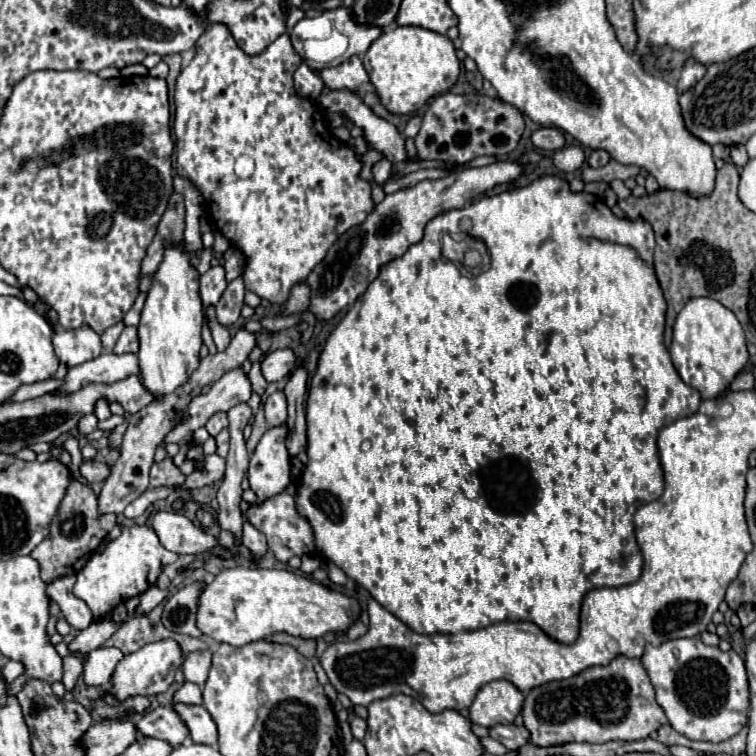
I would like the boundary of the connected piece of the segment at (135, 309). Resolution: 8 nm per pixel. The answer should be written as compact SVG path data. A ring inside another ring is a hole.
M140 293L135 300L132 308L126 313L123 318L125 326L138 326L140 322L140 314L143 309L147 293Z

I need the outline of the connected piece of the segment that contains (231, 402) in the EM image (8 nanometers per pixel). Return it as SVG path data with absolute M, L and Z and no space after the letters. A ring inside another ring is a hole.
M241 367L227 371L219 381L211 385L209 393L191 399L181 423L169 431L165 441L167 443L183 443L183 439L187 441L189 435L195 429L203 427L213 413L229 411L231 407L249 401L249 397L251 397L251 381L247 373Z

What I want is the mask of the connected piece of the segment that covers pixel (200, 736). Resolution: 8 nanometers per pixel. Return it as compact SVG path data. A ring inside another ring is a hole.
M173 705L173 709L181 715L185 725L189 727L189 737L193 743L203 743L203 745L217 745L217 723L209 715L209 711L201 705Z

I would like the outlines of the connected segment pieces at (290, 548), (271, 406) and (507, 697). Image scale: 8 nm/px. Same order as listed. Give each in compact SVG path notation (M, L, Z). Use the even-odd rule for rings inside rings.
M287 487L283 493L267 499L261 505L251 505L247 511L247 519L267 537L269 549L275 553L279 561L289 561L293 555L305 555L313 551L313 531L307 519L303 519L295 509L295 487Z
M275 389L267 399L265 399L265 419L271 427L275 425L283 425L287 421L287 401L285 401L285 393L281 389Z
M505 679L491 681L479 689L473 705L469 707L469 719L471 723L483 725L483 727L495 727L499 723L513 723L517 713L521 711L521 705L523 705L523 693L513 683Z

